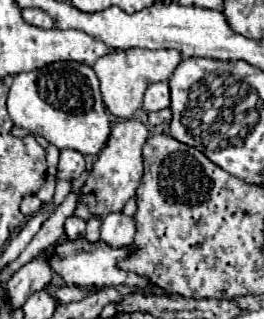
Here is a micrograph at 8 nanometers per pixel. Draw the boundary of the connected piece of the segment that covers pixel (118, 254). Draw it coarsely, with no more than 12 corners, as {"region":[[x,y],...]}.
{"region":[[64,239],[46,251],[50,269],[76,287],[154,287],[118,261],[130,245]]}

